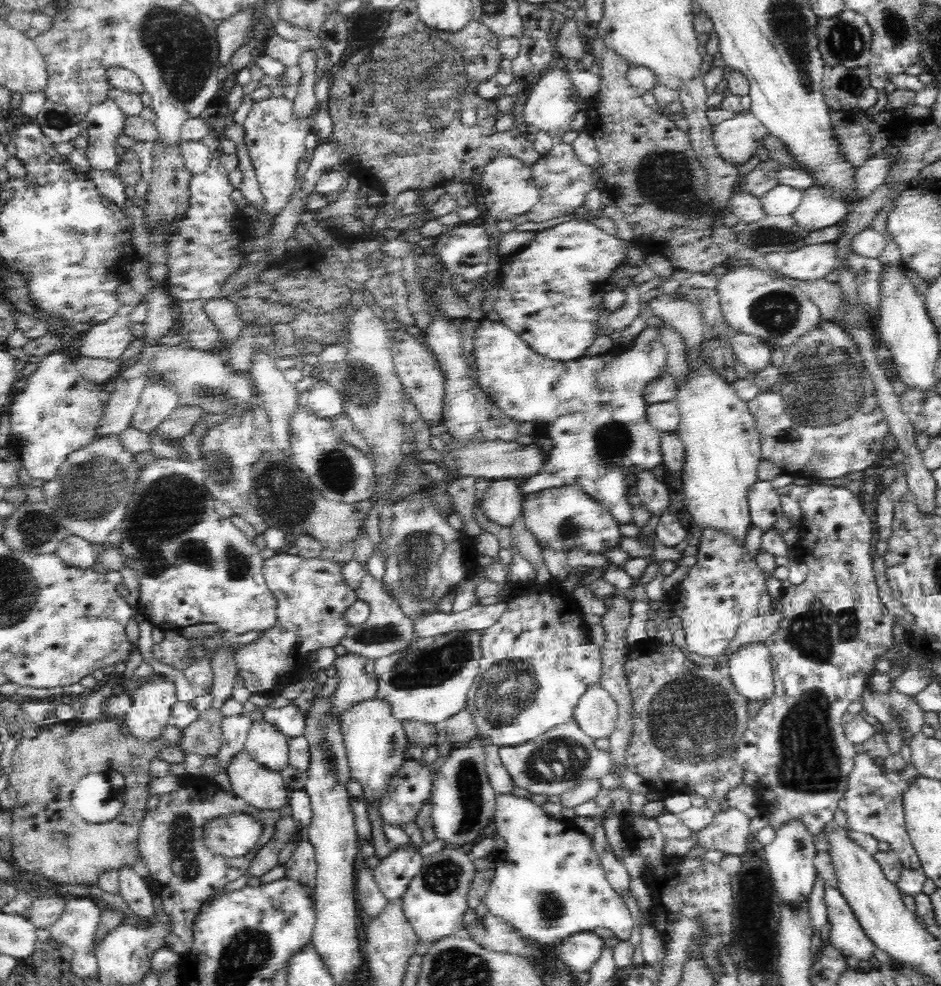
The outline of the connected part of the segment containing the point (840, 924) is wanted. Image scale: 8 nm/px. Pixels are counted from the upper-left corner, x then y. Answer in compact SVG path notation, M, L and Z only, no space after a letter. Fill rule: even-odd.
M826 883L824 900L827 906L827 918L832 924L828 942L845 957L855 958L862 965L867 965L874 955L876 946L864 932L851 906L848 905L838 888L828 883Z

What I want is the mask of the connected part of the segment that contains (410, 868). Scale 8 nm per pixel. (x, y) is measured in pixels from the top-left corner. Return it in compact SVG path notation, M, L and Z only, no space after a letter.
M406 842L406 844L400 845L398 850L392 850L386 858L380 861L380 864L373 870L376 883L382 895L390 902L400 899L404 892L407 890L408 884L417 876L423 865L423 856L416 849L416 844Z

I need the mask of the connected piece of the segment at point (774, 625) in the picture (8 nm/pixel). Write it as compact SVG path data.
M772 613L767 615L757 614L744 621L736 632L736 636L730 641L728 648L718 656L718 660L729 668L730 657L741 648L752 643L764 643L765 640L778 629L780 615Z

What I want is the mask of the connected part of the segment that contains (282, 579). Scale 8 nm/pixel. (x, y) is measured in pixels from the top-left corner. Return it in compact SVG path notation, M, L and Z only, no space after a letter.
M276 552L263 563L262 572L276 597L276 624L262 630L260 638L244 645L235 655L238 674L250 694L266 696L273 688L294 682L305 670L308 656L320 648L334 648L346 636L346 611L359 599L342 576L342 564L328 559L303 558Z

